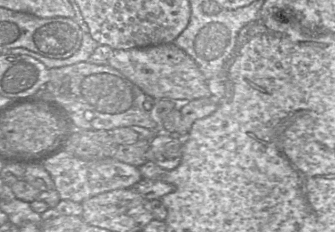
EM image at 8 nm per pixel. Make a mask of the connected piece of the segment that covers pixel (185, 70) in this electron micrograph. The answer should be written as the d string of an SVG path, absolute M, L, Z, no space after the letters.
M171 44L105 51L105 60L101 66L114 70L117 75L155 100L167 99L182 104L210 95L206 79L193 59Z

